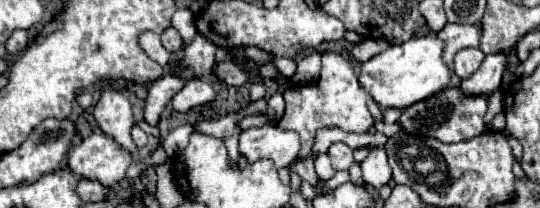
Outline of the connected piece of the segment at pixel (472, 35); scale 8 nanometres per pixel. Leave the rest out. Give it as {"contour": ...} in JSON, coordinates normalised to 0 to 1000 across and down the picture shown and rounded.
{"contour":[[[824,115],[824,135],[809,173],[824,212],[820,288],[828,288],[831,327],[839,327],[835,288],[839,288],[843,250],[854,231],[869,231],[869,221],[883,231],[887,183],[891,183],[891,144],[880,115]]]}

